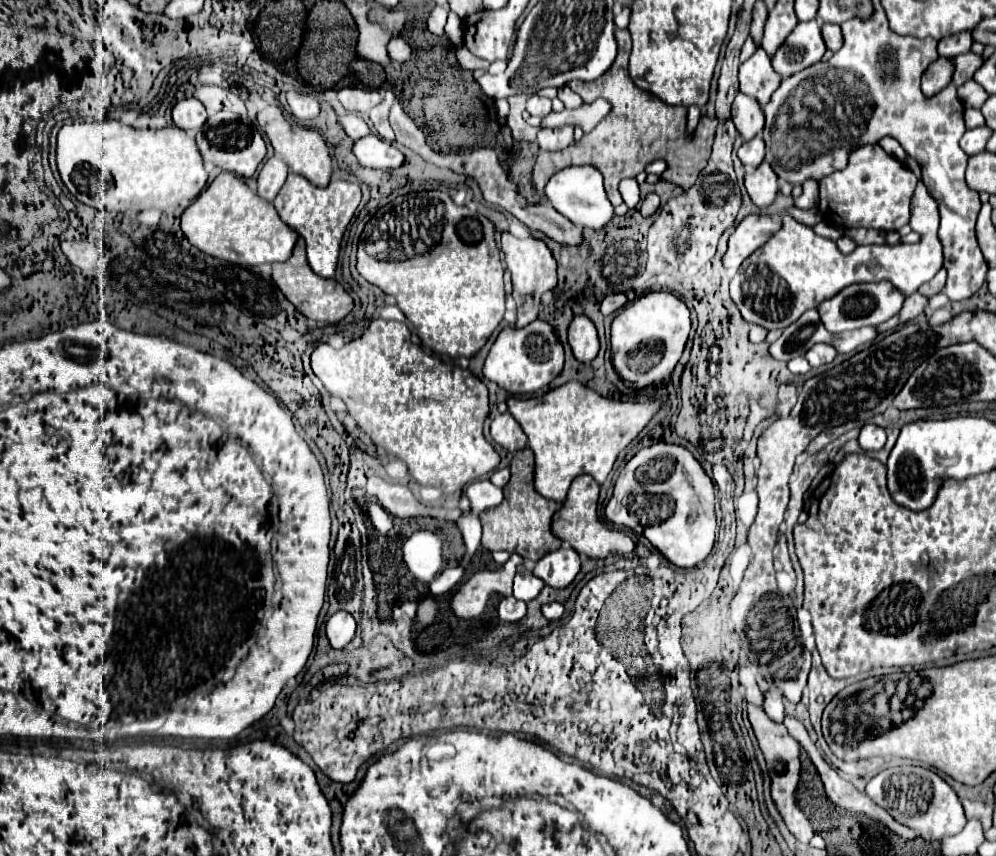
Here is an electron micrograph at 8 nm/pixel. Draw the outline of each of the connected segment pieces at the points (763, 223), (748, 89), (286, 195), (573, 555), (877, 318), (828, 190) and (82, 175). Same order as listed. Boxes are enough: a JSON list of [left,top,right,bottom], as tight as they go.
[[722,215,782,271],[740,49,782,107],[274,173,360,277],[534,547,580,589],[820,281,904,333],[818,145,916,231],[56,119,208,211]]

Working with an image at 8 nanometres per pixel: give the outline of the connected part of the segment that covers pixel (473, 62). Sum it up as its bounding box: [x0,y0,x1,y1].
[456,47,488,71]

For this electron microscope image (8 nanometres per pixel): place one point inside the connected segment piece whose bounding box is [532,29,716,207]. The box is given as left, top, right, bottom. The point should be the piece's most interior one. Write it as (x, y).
(641, 128)

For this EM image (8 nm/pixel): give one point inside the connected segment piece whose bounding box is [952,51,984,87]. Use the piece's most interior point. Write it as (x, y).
(967, 63)

